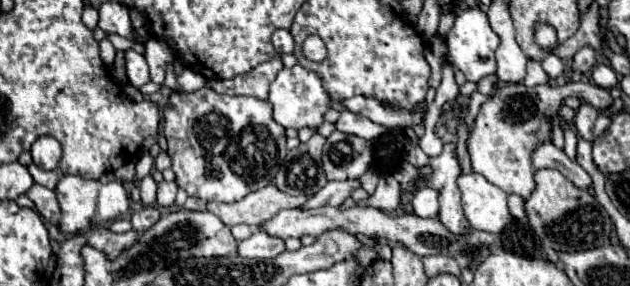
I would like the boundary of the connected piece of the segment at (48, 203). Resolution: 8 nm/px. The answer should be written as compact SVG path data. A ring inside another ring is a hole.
M33 185L27 191L27 197L35 203L35 207L37 207L37 211L39 211L39 215L43 219L47 219L53 225L59 225L61 209L59 209L59 201L57 201L55 191L51 191L51 189L43 187L43 185Z

